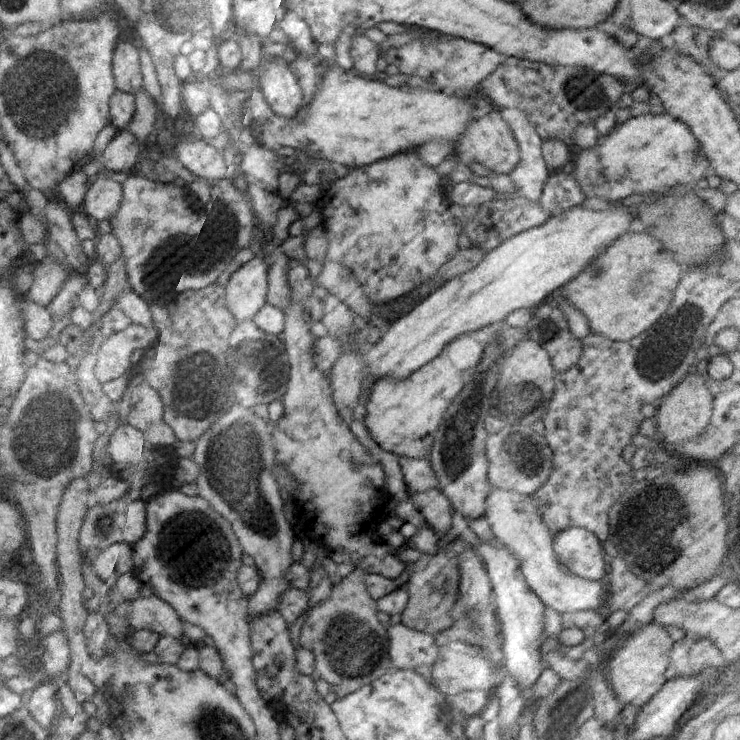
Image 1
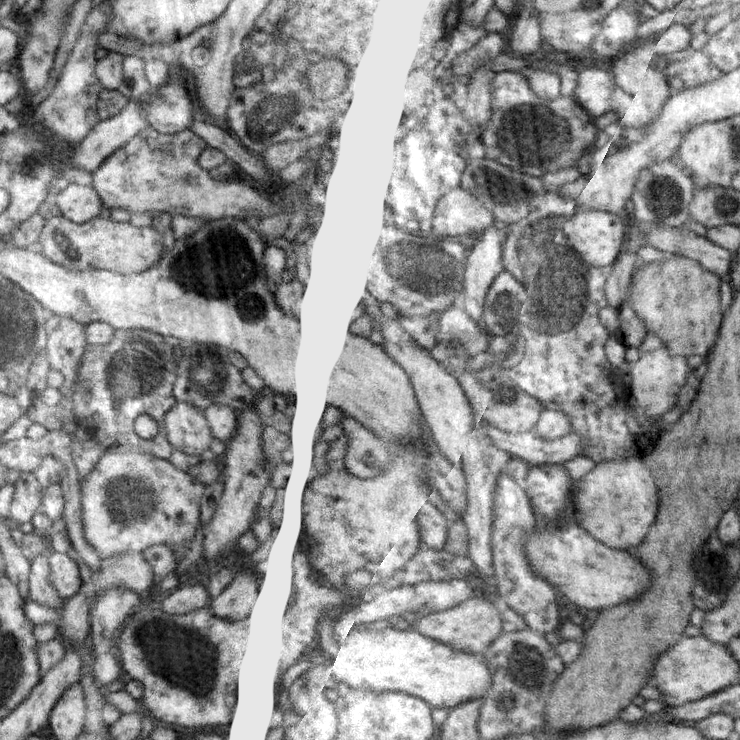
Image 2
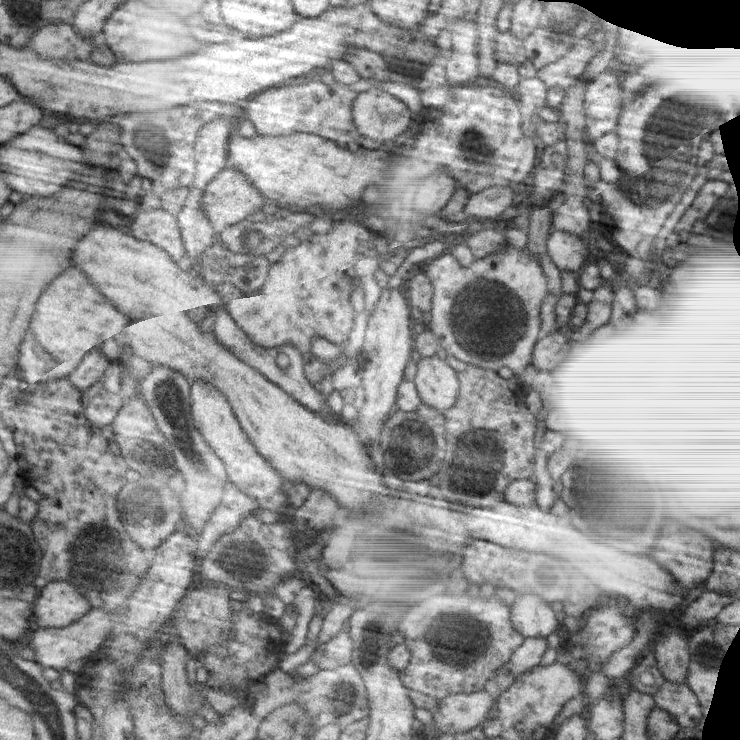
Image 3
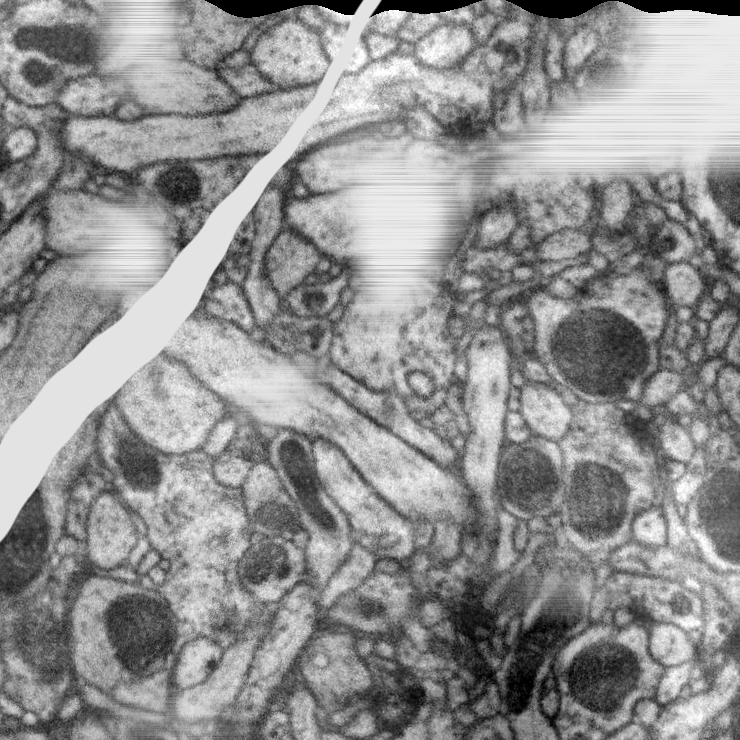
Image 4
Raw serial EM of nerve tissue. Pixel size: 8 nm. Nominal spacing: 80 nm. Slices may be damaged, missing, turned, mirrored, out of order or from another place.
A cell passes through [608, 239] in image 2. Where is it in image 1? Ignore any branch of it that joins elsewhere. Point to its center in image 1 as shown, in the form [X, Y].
[578, 549]

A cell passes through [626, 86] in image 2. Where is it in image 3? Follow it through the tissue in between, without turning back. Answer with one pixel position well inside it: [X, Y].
[7, 731]

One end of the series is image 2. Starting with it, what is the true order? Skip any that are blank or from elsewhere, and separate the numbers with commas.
2, 3, 4, 1

